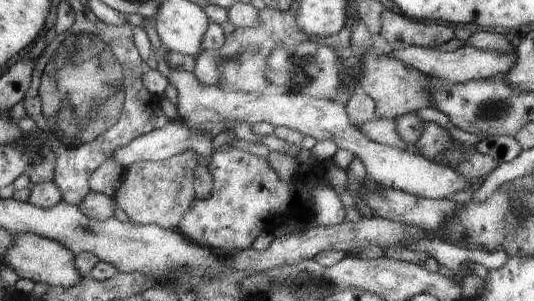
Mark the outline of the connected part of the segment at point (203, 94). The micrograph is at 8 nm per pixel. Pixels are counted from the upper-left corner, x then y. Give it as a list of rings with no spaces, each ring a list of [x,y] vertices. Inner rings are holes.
[[[171,69],[169,81],[177,88],[177,110],[179,117],[202,126],[203,124],[220,123],[220,121],[244,121],[249,125],[258,122],[274,123],[274,125],[286,125],[300,133],[312,135],[318,140],[332,139],[338,143],[338,148],[351,151],[354,156],[361,159],[367,173],[375,182],[384,187],[394,187],[422,198],[434,200],[447,199],[454,193],[476,190],[482,179],[466,179],[458,175],[454,169],[439,164],[436,160],[424,157],[414,148],[400,149],[394,145],[382,145],[378,141],[369,139],[348,116],[348,107],[343,101],[330,101],[310,95],[290,95],[290,97],[252,97],[248,93],[224,89],[215,85],[206,85],[194,72],[178,71]]]

